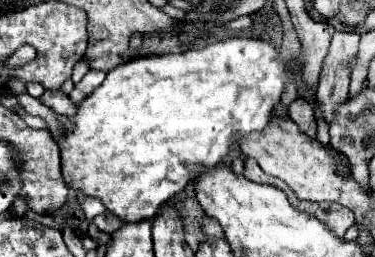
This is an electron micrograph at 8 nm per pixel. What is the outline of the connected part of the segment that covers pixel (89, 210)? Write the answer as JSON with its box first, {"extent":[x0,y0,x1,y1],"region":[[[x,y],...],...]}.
{"extent":[77,191,104,223],"region":[[[81,191],[77,192],[77,201],[83,209],[84,215],[89,223],[92,219],[101,213],[104,213],[104,204],[95,198],[85,196]]]}

